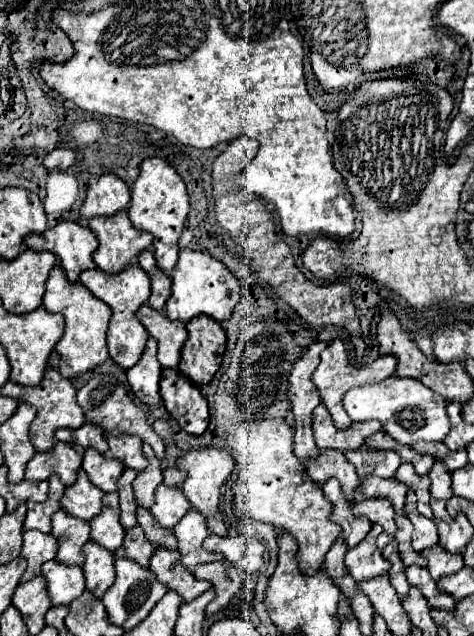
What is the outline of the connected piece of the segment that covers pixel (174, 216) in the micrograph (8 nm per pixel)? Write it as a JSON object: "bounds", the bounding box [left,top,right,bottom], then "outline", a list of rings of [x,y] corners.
{"bounds":[128,157,190,275],"outline":[[[158,157],[144,159],[140,165],[140,175],[132,187],[132,205],[128,209],[128,215],[138,231],[146,231],[154,235],[156,263],[166,275],[170,275],[172,267],[176,267],[180,253],[178,239],[186,227],[188,211],[190,211],[190,201],[186,193],[186,185],[180,179],[180,175],[164,159]]]}

